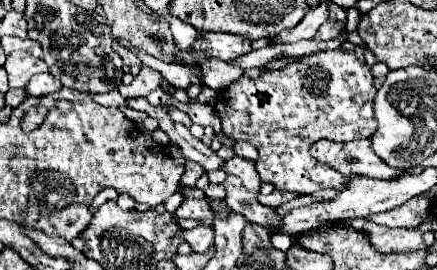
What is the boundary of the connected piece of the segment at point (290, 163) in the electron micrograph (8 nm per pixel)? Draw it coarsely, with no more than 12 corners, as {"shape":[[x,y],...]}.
{"shape":[[325,50],[217,96],[281,192],[345,190],[317,140],[371,138],[373,74]]}

